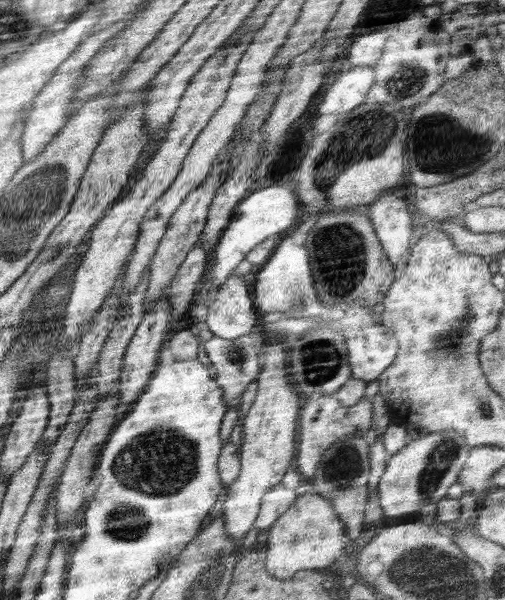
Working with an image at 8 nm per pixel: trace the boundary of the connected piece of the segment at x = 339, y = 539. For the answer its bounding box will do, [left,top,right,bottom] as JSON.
[264,490,353,578]

